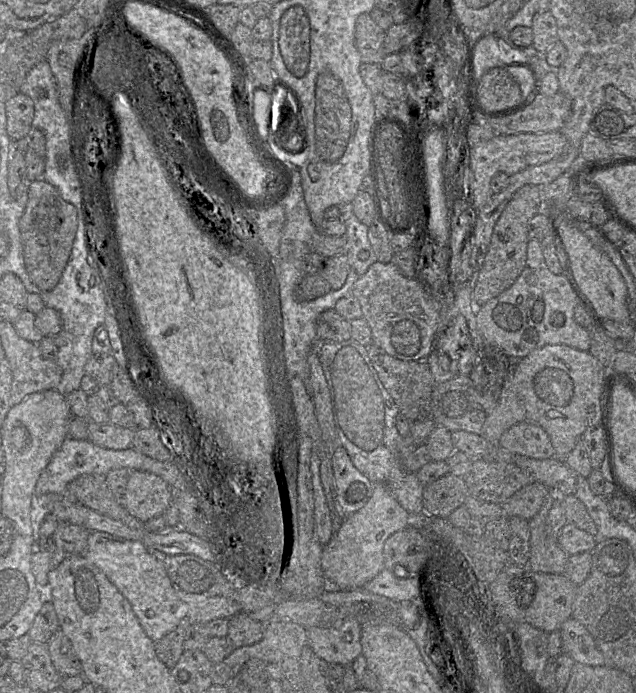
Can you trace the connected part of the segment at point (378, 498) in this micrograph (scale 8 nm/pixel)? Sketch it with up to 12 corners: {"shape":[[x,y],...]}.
{"shape":[[385,483],[323,547],[329,588],[362,588],[412,518]]}

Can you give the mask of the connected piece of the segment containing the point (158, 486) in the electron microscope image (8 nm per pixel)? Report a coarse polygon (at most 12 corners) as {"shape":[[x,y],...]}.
{"shape":[[131,470],[122,506],[141,522],[162,515],[171,488]]}

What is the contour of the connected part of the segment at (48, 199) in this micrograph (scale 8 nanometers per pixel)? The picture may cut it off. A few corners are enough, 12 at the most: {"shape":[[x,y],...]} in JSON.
{"shape":[[45,180],[30,182],[19,229],[40,290],[69,260],[77,209]]}

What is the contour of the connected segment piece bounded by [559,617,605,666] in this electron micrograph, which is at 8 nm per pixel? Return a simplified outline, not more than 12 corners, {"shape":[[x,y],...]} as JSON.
{"shape":[[571,617],[560,627],[563,652],[604,666],[589,631]]}

